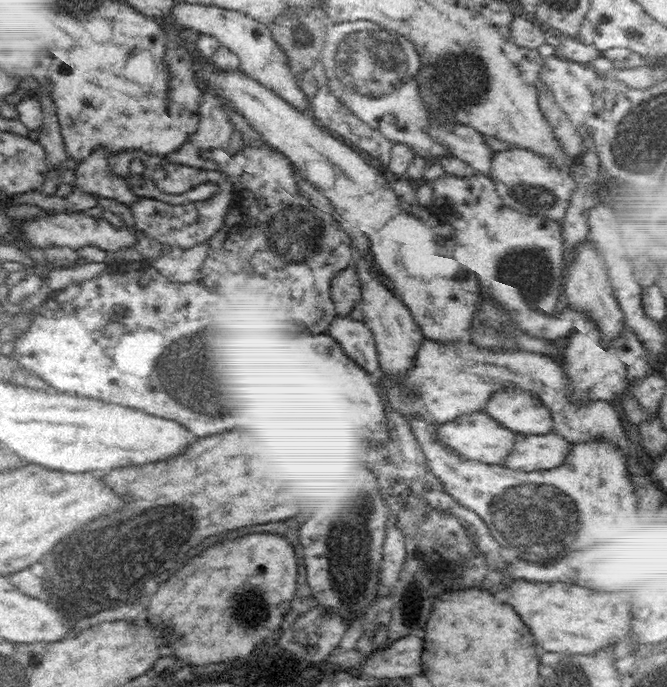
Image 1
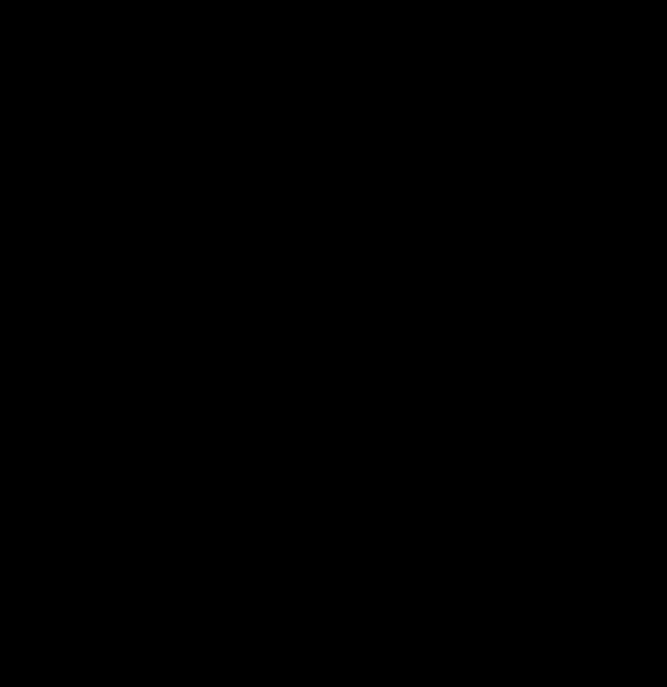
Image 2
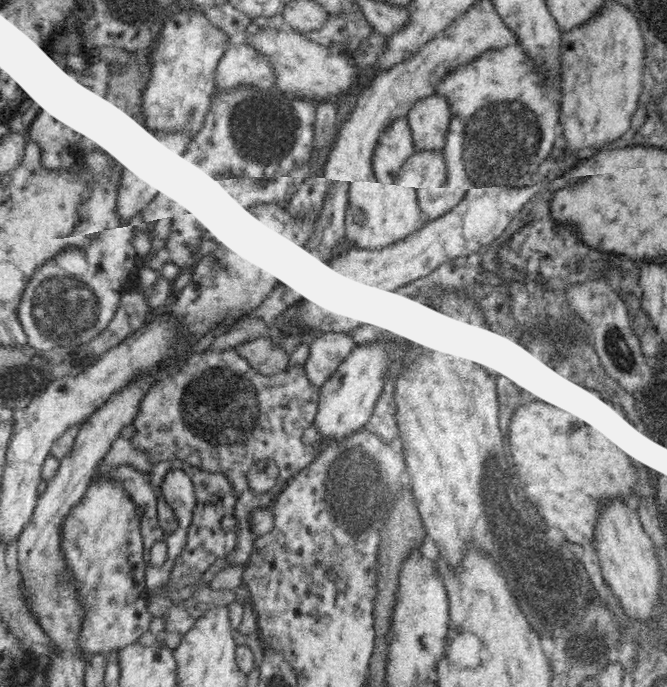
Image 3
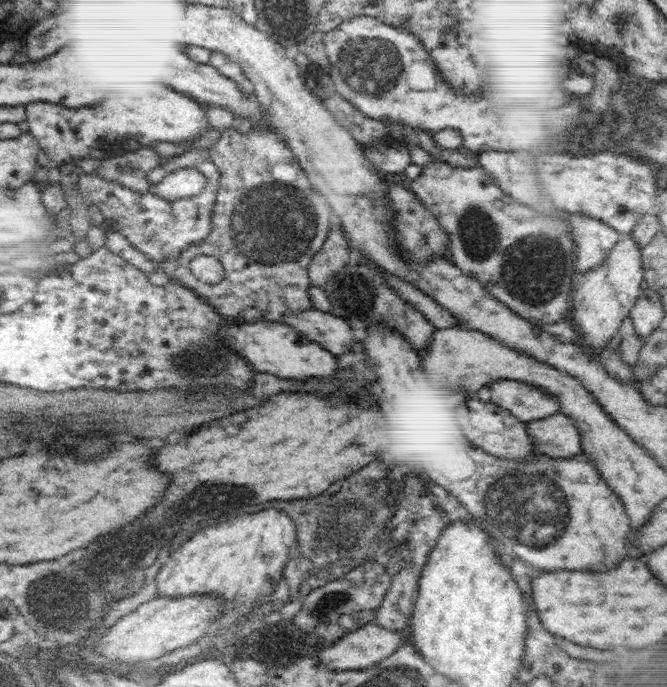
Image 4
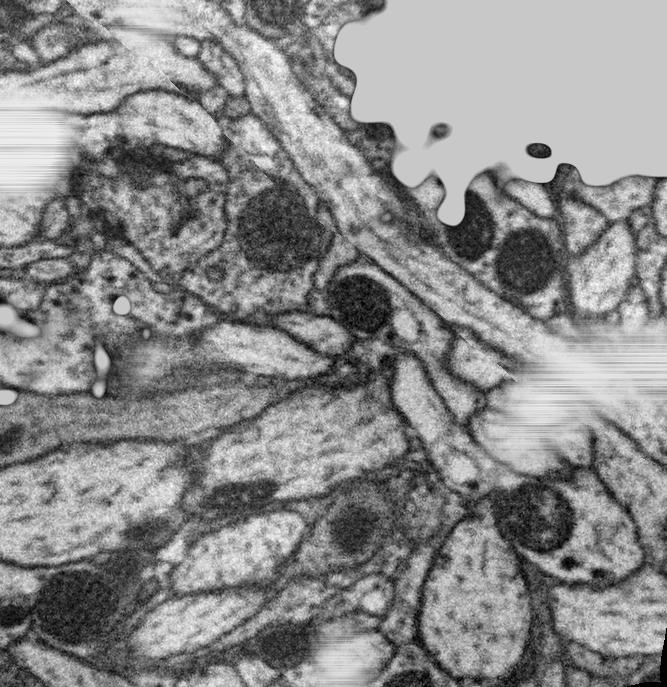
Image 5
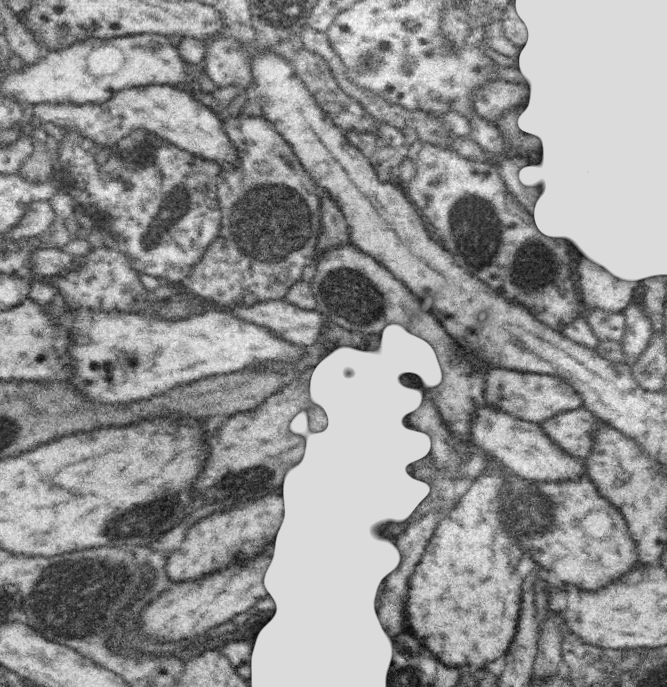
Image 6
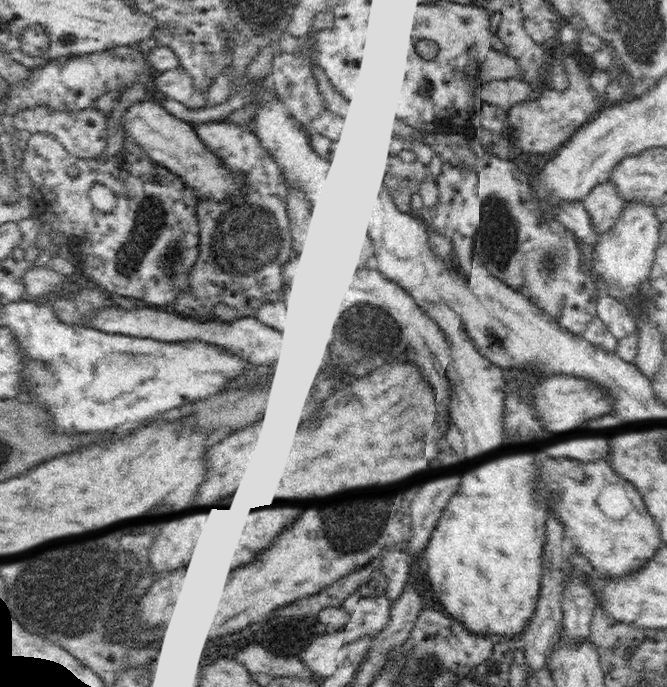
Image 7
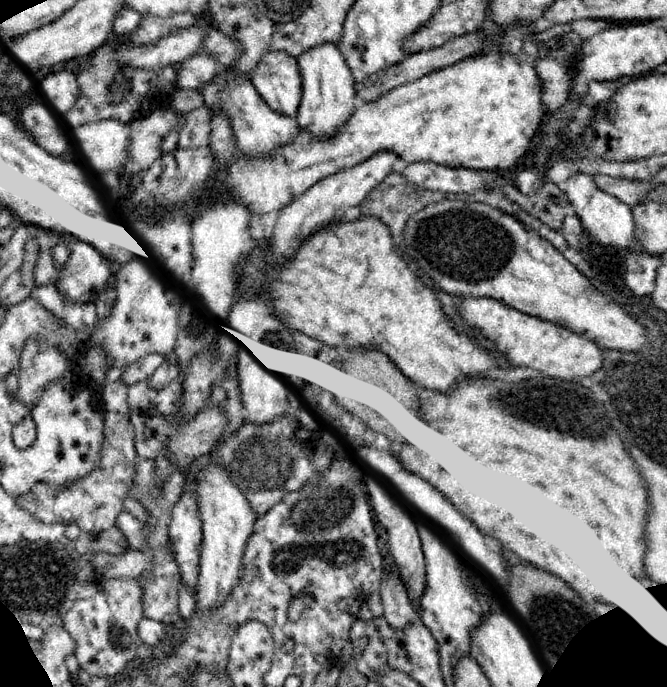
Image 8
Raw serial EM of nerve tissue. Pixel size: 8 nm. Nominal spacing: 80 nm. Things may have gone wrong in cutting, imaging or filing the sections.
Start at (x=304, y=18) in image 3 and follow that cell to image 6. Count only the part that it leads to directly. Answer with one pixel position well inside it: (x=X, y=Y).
(x=638, y=328)

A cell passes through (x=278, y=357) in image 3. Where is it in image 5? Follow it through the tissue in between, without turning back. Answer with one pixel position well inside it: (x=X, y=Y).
(x=343, y=252)

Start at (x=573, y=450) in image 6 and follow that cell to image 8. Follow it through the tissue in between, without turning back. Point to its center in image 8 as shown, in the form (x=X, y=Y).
(x=276, y=75)

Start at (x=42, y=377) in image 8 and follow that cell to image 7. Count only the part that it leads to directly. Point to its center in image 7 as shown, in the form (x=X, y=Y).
(x=499, y=67)

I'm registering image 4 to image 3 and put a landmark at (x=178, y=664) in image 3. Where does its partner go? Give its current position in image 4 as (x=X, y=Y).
(x=16, y=194)

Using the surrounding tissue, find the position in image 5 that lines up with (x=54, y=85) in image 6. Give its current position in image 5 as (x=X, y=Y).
(x=63, y=92)

